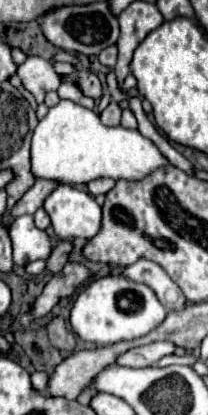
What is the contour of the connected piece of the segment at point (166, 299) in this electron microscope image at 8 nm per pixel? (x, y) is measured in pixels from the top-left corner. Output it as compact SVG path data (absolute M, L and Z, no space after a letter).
M138 259L134 265L124 269L124 275L136 283L146 283L148 287L152 287L168 311L182 309L186 305L184 293L158 263L152 263L148 259Z

